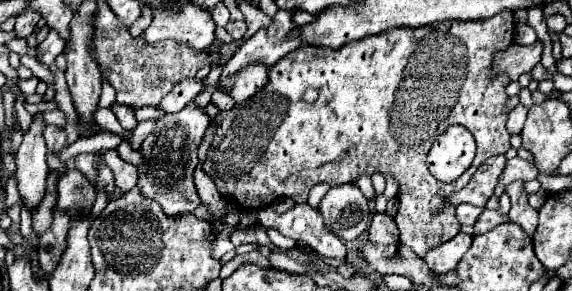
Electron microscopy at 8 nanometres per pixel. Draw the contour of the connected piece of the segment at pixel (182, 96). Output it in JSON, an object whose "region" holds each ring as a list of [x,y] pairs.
{"region":[[[184,79],[184,83],[176,83],[176,87],[172,87],[172,91],[162,99],[162,103],[158,105],[158,109],[162,109],[164,113],[178,113],[182,111],[200,91],[204,91],[204,79]]]}

